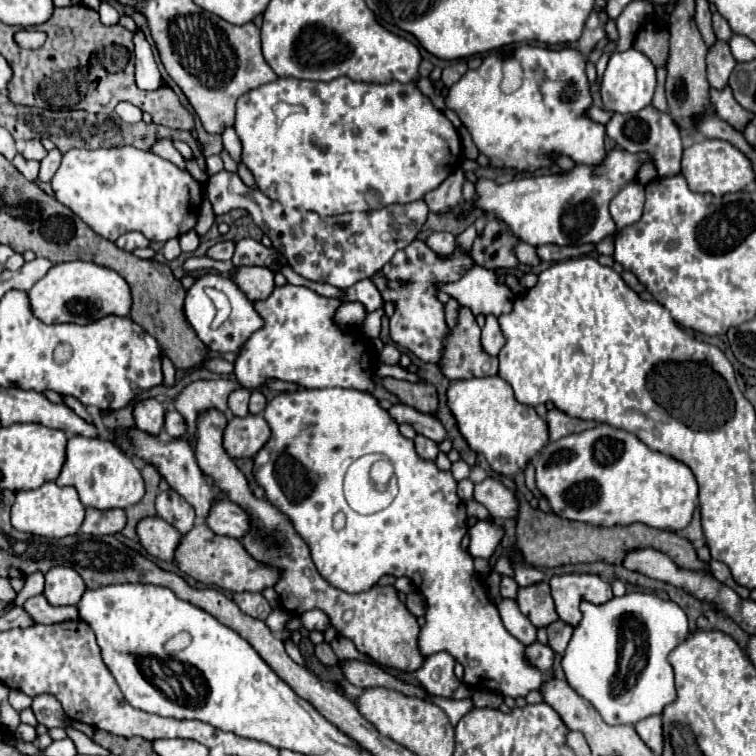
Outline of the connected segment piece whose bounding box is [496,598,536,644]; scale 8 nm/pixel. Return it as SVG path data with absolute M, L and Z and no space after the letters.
M502 598L498 606L498 612L500 612L500 618L502 618L502 624L504 628L514 636L518 638L522 644L530 644L536 640L536 628L534 624L520 612L518 604L510 598Z

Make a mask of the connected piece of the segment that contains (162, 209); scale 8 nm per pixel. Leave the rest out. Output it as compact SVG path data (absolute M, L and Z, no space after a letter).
M134 146L68 150L50 184L58 202L112 242L126 232L142 232L154 242L178 238L196 226L202 204L202 184L188 170Z

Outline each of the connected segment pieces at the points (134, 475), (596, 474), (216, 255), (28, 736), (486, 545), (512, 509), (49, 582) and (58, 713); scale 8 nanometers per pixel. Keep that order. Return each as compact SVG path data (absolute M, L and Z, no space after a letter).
M74 436L68 440L68 458L56 484L74 486L80 494L80 502L98 510L128 508L144 496L144 480L134 462L116 444L86 436Z
M598 424L592 430L570 434L546 444L534 458L534 466L536 486L548 498L552 510L562 514L562 518L574 518L578 522L642 522L660 530L676 532L690 524L692 512L698 504L698 484L684 462L650 450L632 432L608 424Z
M218 242L218 244L214 244L214 246L206 252L208 258L212 258L212 260L222 260L222 262L230 262L232 254L234 254L234 242Z
M21 723L15 731L15 737L24 742L33 742L37 737L35 727Z
M480 520L478 524L474 524L468 530L468 534L470 534L470 546L468 546L470 556L488 560L496 552L498 544L500 544L500 540L504 536L504 530L496 522Z
M484 478L474 488L474 500L484 504L494 518L516 518L518 498L516 492L506 488L498 478Z
M54 566L46 572L46 590L44 596L54 606L66 606L66 604L78 604L78 598L82 598L86 590L86 584L82 576L66 566Z
M40 694L34 698L32 702L32 710L38 718L40 724L44 724L46 728L54 728L54 726L64 726L64 720L68 718L60 706L60 702L50 696L50 694Z

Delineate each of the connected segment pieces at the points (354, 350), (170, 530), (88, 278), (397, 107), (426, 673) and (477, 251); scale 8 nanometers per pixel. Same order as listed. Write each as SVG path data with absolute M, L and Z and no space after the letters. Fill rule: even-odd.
M360 280L354 286L342 290L342 298L326 298L316 294L306 286L274 286L266 300L256 300L254 310L262 318L262 328L256 330L240 348L234 360L236 380L250 390L262 386L266 378L276 378L284 382L294 382L302 388L354 388L362 392L372 392L376 388L376 350L364 338L360 328L340 328L334 322L336 310L346 302L360 302L366 312L378 310L384 300L372 280Z
M158 516L144 518L138 524L138 536L150 556L160 558L164 562L174 562L174 552L182 540L182 534L166 520Z
M64 262L48 270L48 274L34 284L28 292L34 314L44 324L92 324L110 314L128 316L132 306L132 294L128 282L112 268L98 266L94 262Z
M346 76L330 82L306 82L298 78L278 78L262 84L236 102L234 128L242 140L242 162L254 174L256 186L272 200L296 210L312 210L322 216L376 210L390 204L408 204L420 200L426 192L438 188L448 174L458 168L462 146L452 122L434 108L428 96L424 96L414 82L400 84L366 84L352 82ZM276 102L300 104L306 108L306 116L292 118L292 122L276 124L272 106Z
M436 652L428 656L424 666L418 672L412 672L412 676L418 678L430 694L444 698L450 698L460 684L454 676L454 658L448 652Z
M492 218L486 222L484 234L476 238L474 248L472 248L472 258L474 264L484 266L488 270L496 268L516 268L518 260L514 258L514 244L518 238L506 230L506 226L498 226Z

